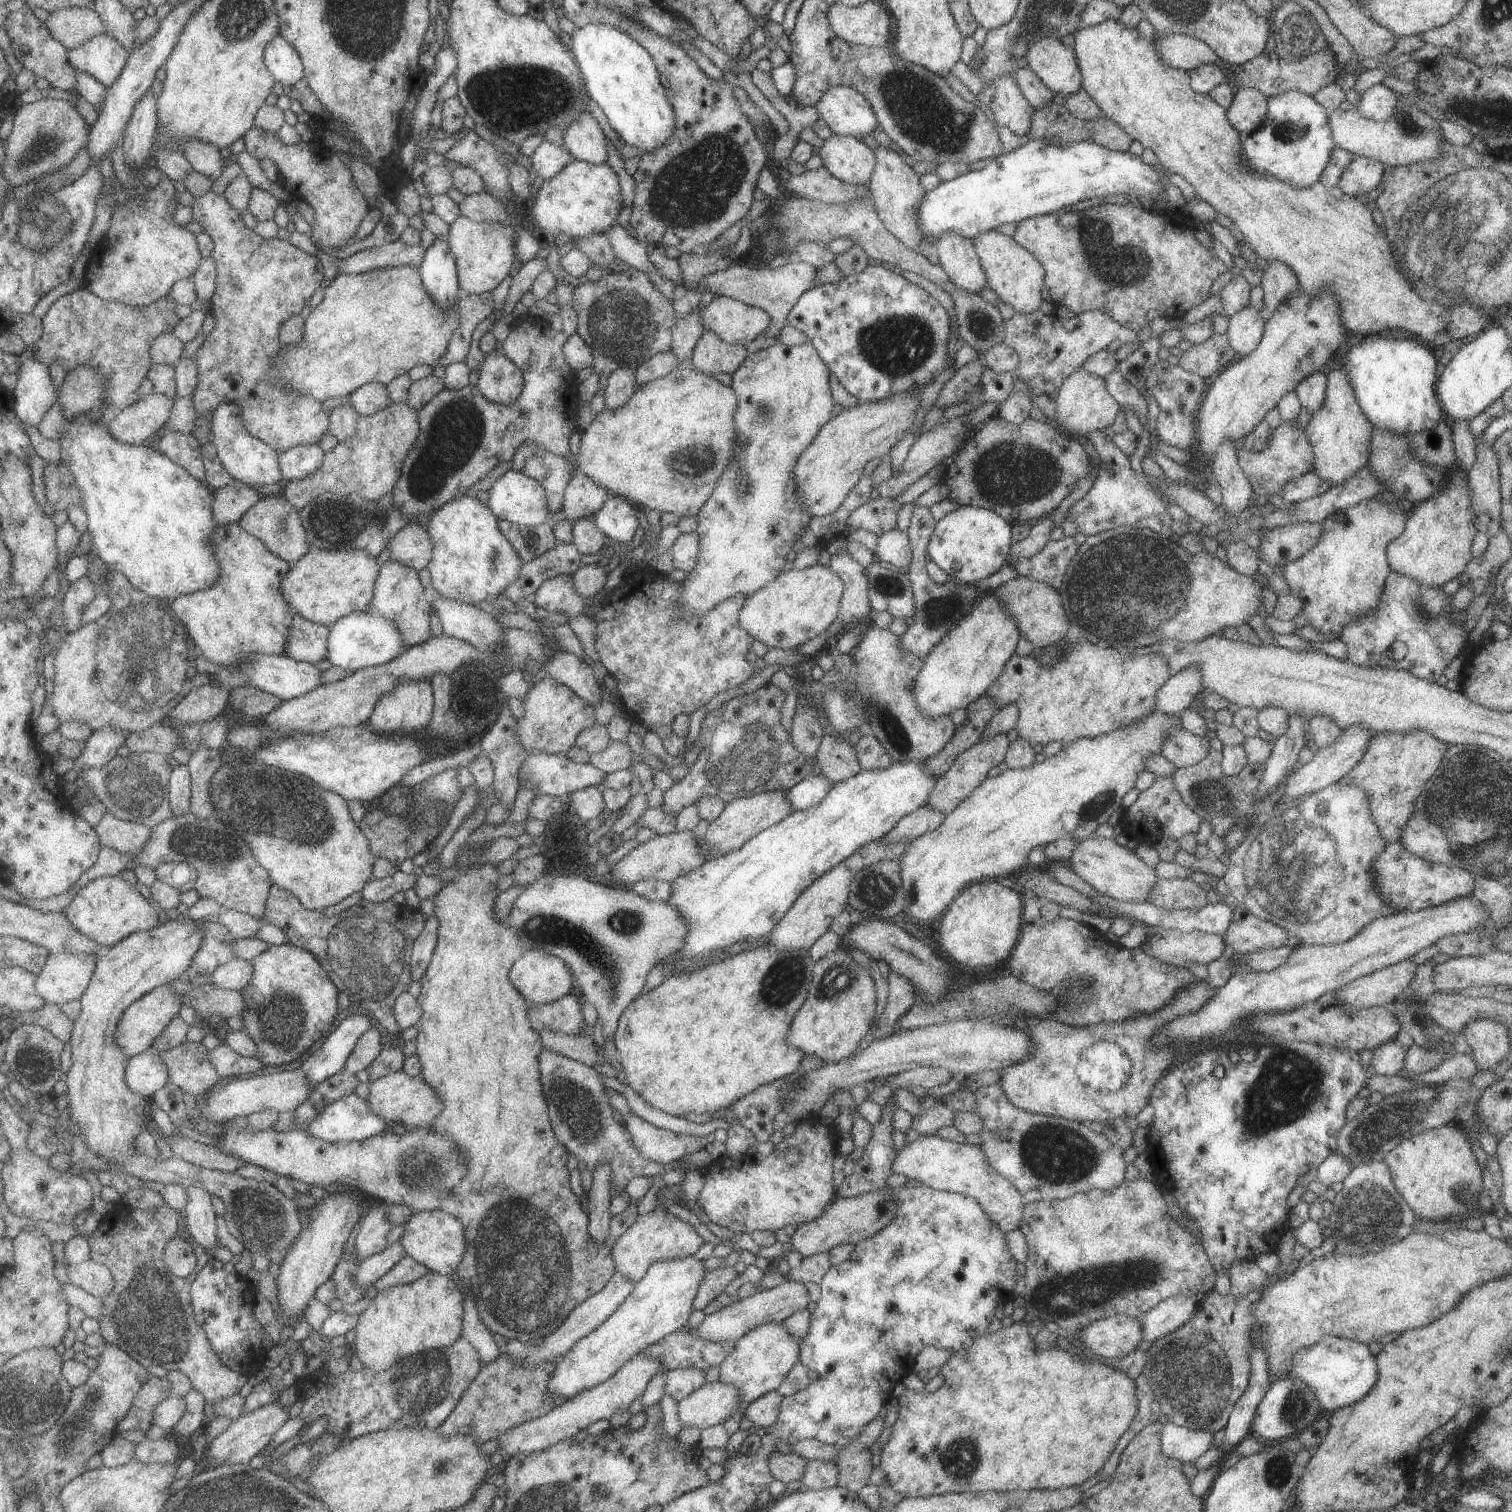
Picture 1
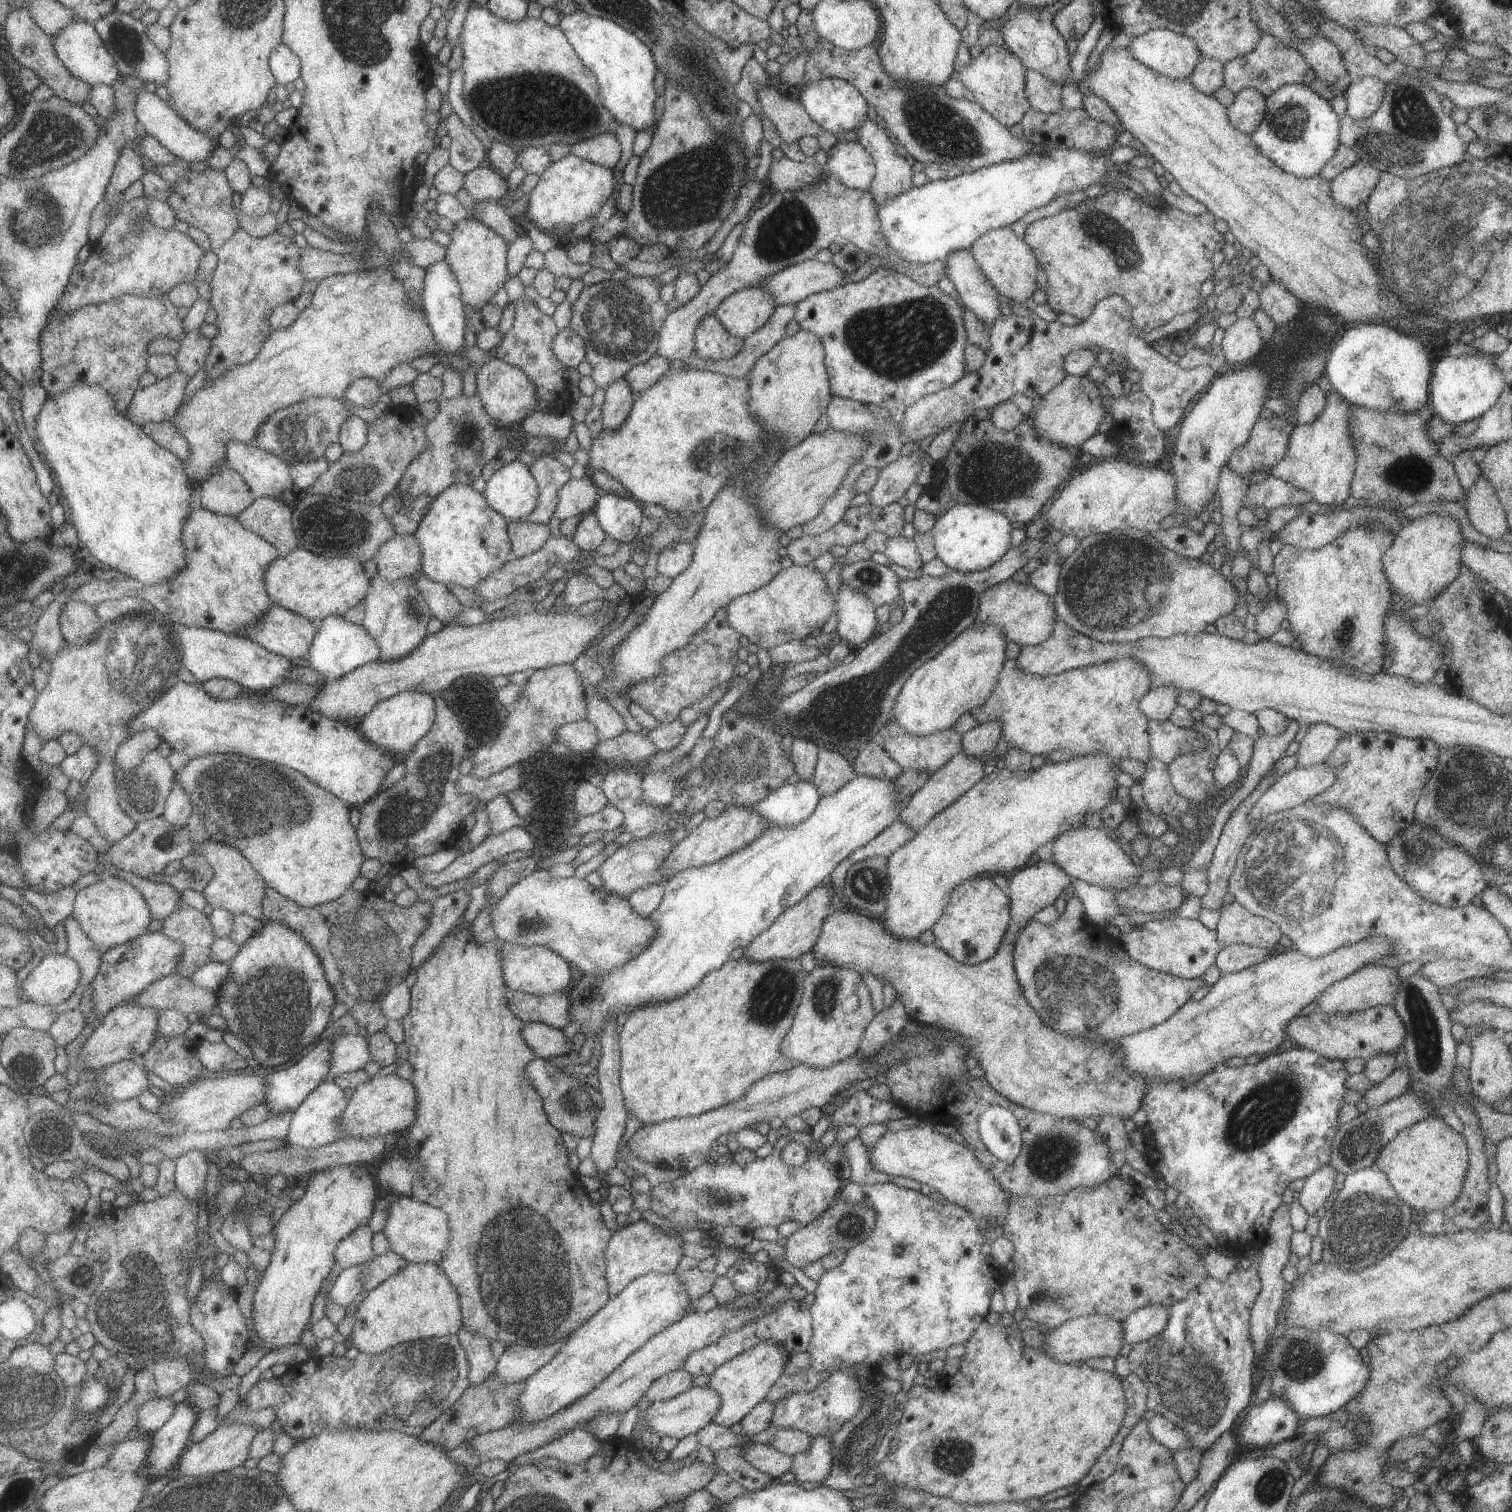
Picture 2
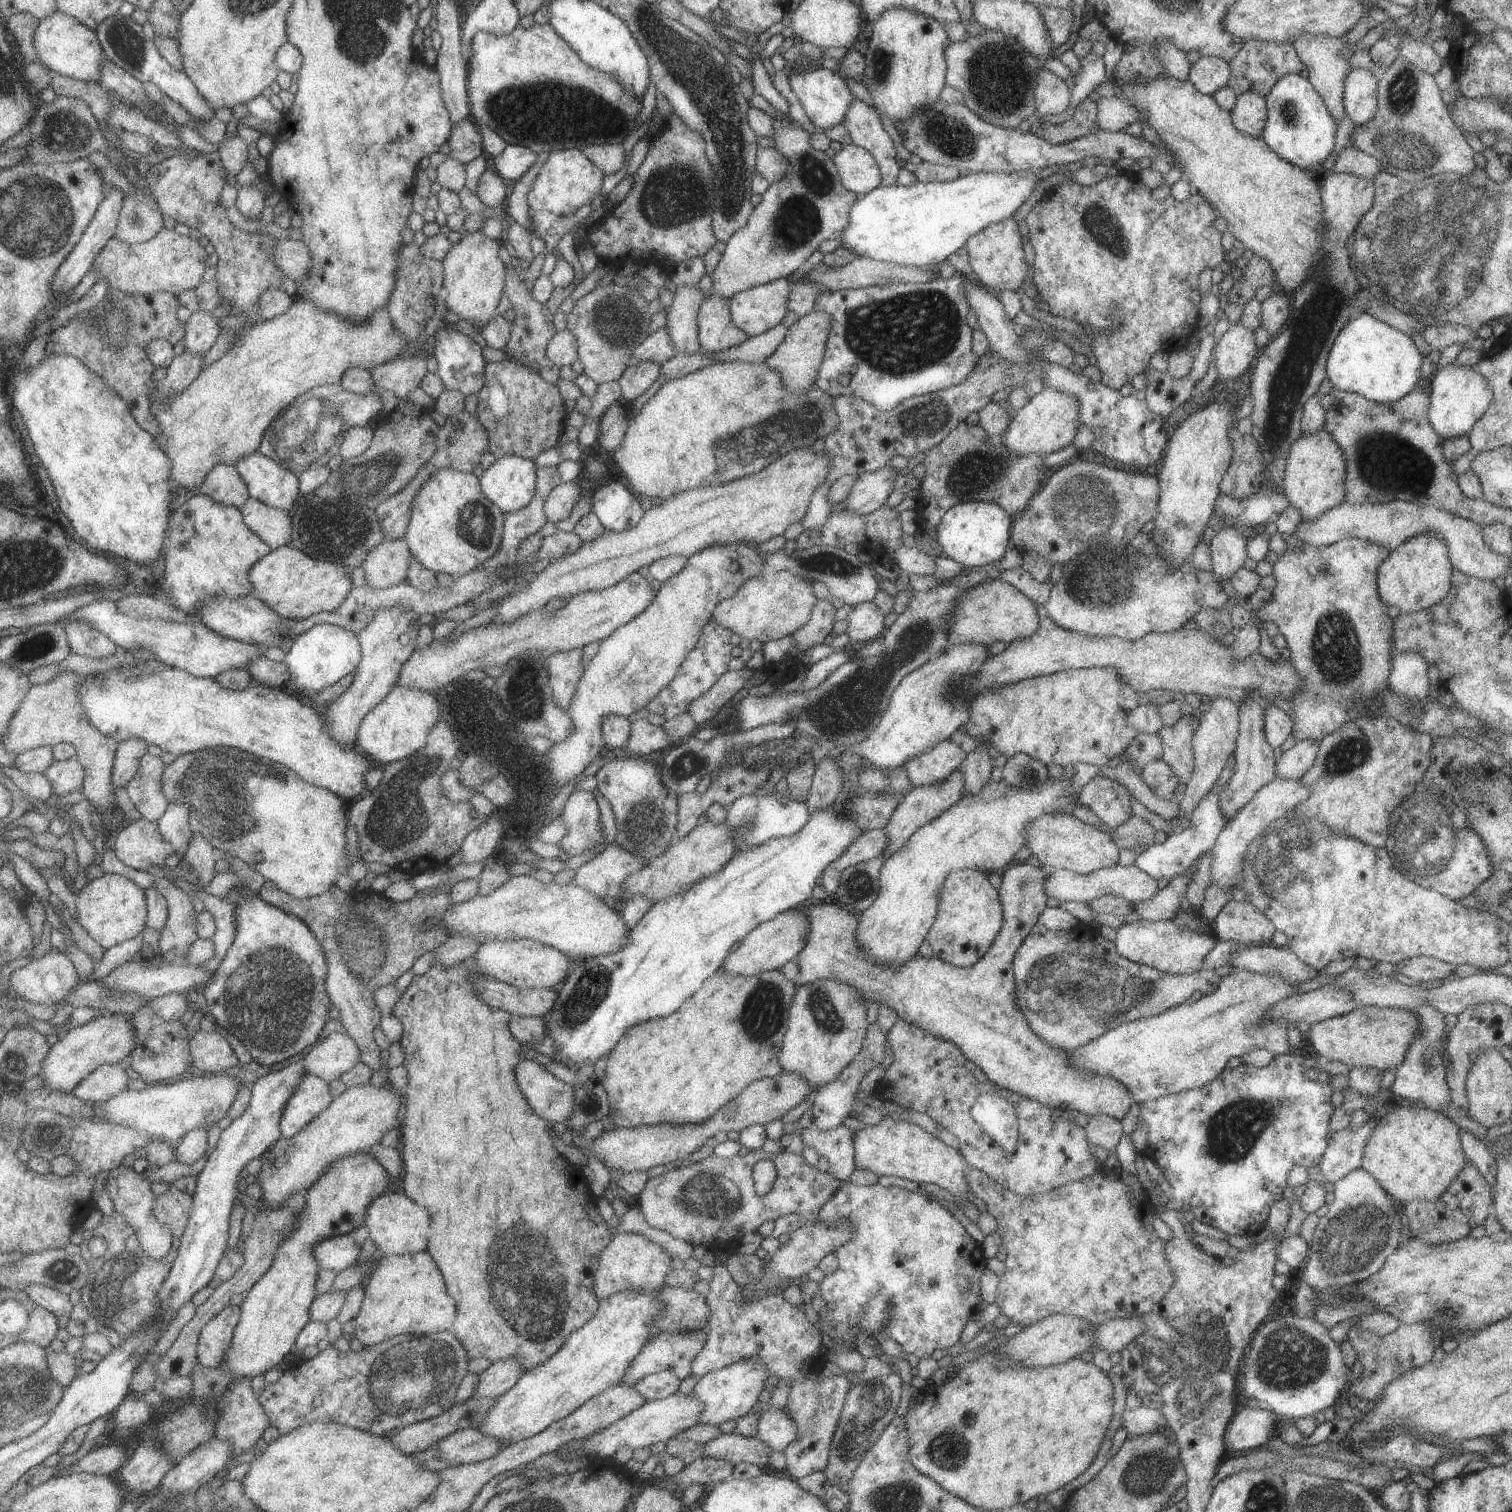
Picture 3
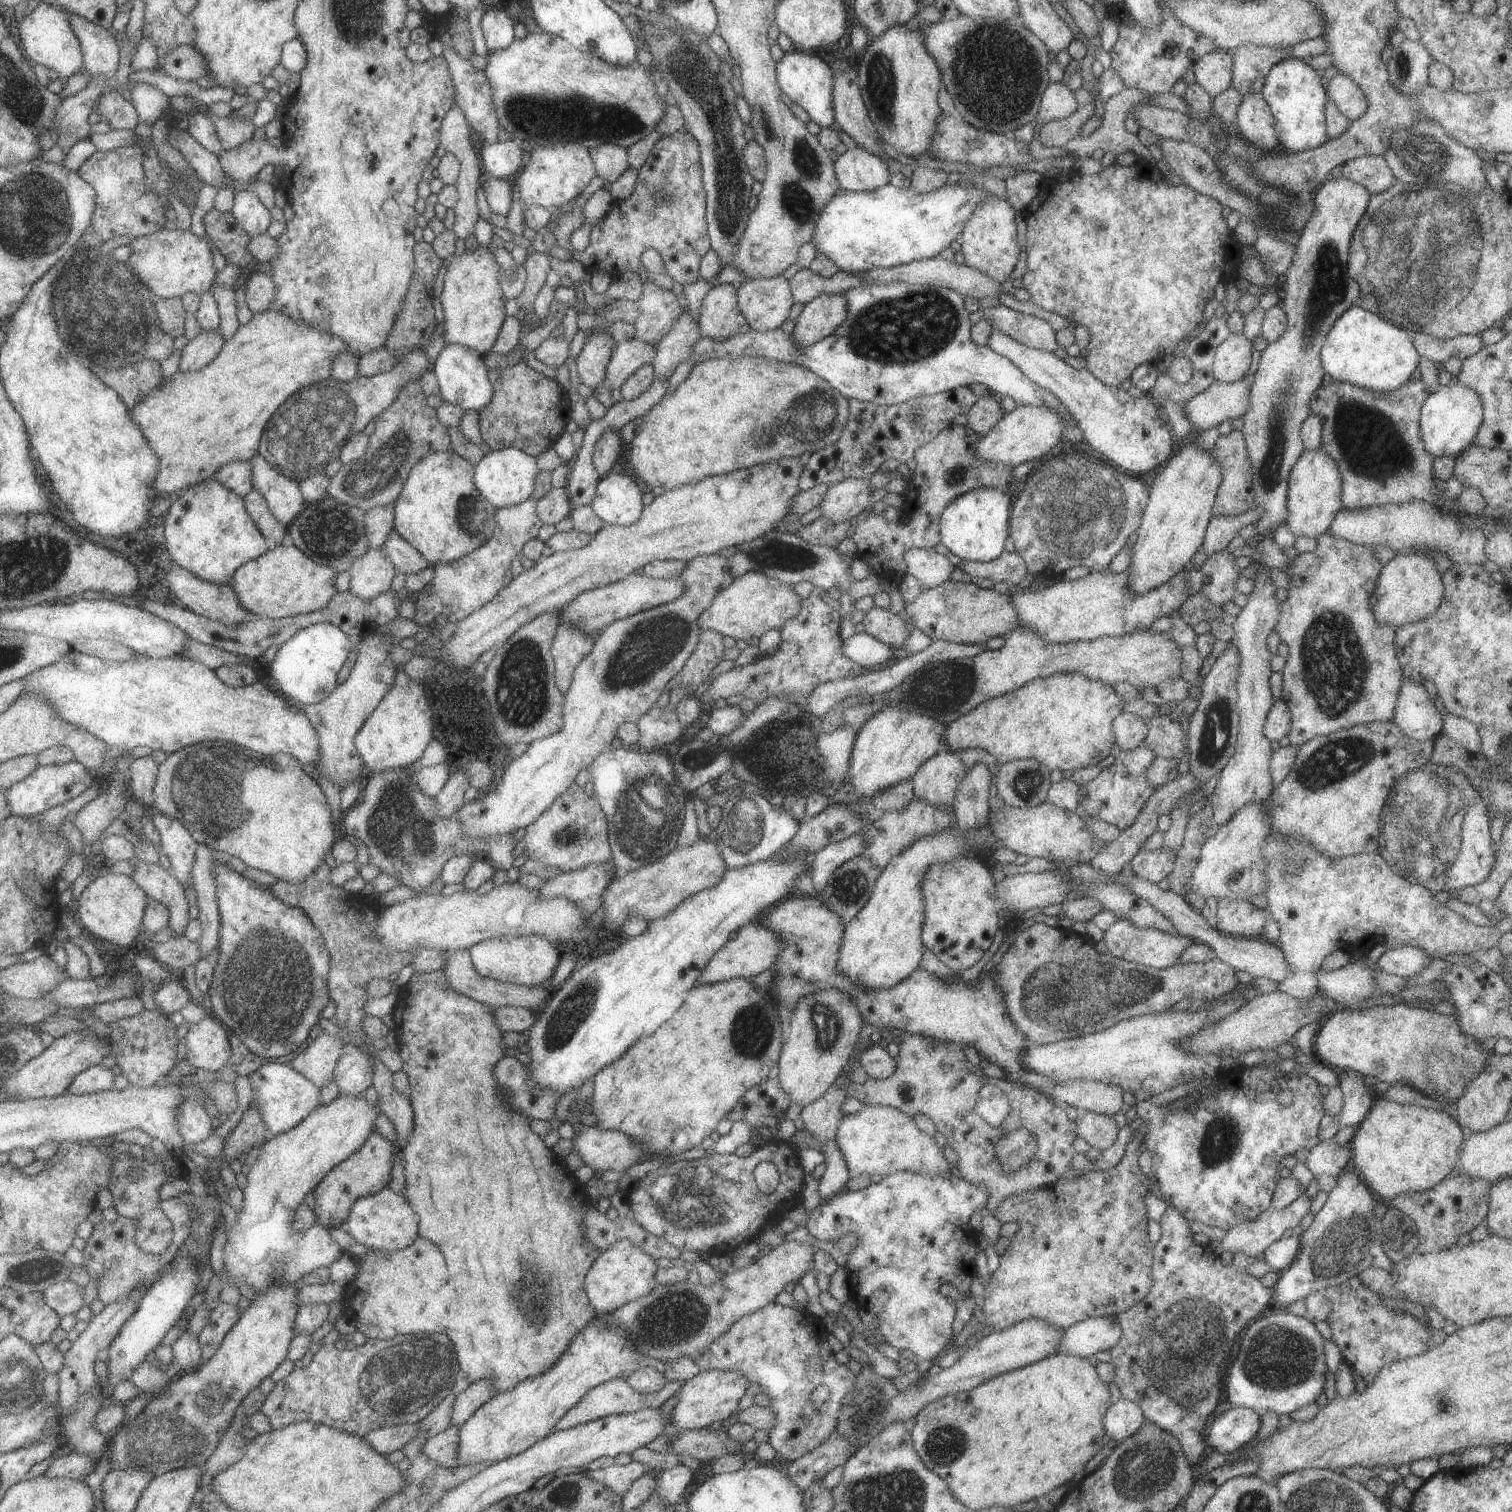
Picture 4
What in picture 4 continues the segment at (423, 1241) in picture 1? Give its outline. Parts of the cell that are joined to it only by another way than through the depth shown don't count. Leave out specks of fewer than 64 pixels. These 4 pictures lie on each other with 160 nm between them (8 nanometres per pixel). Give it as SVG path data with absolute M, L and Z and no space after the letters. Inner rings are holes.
M388 1186L376 1194L357 1198L352 1205L351 1214L340 1228L351 1234L358 1243L386 1253L409 1247L419 1236L419 1220L418 1213L411 1207L405 1195L396 1194Z

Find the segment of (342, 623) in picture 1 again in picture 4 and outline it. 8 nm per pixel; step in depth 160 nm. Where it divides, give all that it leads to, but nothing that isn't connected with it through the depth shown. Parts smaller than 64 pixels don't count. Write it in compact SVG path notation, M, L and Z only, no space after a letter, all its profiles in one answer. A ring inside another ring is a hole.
M316 623L299 630L279 649L275 660L268 665L280 692L295 706L323 701L337 687L337 676L355 647L355 641L340 627Z

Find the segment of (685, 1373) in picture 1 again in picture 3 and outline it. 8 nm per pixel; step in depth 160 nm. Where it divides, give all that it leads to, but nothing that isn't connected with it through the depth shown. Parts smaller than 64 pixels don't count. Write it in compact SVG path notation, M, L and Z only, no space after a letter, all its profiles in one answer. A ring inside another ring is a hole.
M666 1369L642 1377L634 1388L646 1401L653 1401L674 1395L681 1383L681 1378L678 1378L678 1375L672 1369Z

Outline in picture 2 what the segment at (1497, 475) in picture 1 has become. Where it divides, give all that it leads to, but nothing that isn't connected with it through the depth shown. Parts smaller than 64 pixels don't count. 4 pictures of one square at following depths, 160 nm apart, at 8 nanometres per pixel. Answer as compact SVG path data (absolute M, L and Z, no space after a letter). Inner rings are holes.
M1480 475L1478 482L1466 489L1464 507L1468 513L1470 523L1478 531L1490 540L1503 539L1510 526L1506 512L1500 504L1492 484Z

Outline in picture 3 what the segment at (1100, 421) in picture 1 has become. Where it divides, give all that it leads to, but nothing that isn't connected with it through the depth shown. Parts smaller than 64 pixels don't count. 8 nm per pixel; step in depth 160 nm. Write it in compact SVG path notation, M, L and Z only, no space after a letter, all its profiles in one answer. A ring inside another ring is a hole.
M1044 387L1010 421L1008 430L1002 434L1008 450L1019 455L1041 454L1043 457L1065 446L1072 445L1081 424L1079 419L1080 401L1072 393L1060 392L1054 387Z

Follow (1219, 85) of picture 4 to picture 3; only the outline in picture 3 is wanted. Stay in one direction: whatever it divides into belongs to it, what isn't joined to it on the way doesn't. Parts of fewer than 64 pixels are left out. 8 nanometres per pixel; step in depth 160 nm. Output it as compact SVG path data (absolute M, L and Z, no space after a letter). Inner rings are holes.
M1204 55L1191 64L1187 79L1192 81L1196 90L1202 94L1213 95L1227 86L1230 75L1229 61Z

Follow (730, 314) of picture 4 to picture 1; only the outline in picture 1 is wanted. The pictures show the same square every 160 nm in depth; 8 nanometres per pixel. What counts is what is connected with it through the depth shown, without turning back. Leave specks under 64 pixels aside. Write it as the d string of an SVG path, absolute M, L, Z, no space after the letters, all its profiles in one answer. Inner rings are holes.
M705 330L689 362L698 372L716 378L724 372L733 375L743 366L749 353L745 345L721 341L712 331Z

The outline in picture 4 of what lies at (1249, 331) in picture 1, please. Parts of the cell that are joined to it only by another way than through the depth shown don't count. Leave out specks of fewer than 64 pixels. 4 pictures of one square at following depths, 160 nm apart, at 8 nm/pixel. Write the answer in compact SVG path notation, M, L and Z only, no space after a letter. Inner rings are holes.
M1230 333L1230 336L1218 345L1213 360L1215 380L1230 384L1246 377L1252 364L1251 341L1244 333Z

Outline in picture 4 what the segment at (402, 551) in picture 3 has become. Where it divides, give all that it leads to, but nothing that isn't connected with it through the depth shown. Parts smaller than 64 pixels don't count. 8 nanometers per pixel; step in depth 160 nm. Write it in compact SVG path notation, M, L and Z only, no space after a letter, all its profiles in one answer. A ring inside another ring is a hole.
M382 548L368 549L348 571L351 574L350 591L366 600L390 591L390 584L397 572Z

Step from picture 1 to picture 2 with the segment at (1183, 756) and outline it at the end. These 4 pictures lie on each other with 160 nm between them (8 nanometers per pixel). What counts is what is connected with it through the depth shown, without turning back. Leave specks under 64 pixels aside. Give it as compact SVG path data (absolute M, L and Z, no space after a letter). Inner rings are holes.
M1149 720L1148 734L1151 758L1166 765L1180 754L1204 750L1208 746L1206 736L1196 730L1175 726L1170 720Z

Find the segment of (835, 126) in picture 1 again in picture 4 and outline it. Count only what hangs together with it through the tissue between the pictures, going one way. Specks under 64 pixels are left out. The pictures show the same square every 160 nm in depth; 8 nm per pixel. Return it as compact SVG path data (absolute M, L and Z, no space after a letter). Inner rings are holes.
M794 49L785 52L784 58L777 63L777 79L779 87L798 106L802 106L809 114L811 120L820 127L829 127L835 121L835 108L833 107L833 70L816 52L797 52Z

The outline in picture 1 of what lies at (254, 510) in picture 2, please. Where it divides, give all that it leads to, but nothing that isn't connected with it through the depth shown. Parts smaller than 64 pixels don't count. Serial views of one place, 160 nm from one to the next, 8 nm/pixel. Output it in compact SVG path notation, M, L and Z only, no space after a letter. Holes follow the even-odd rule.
M281 493L263 498L248 511L240 523L250 534L261 538L273 553L295 565L312 548L306 540L299 512Z

